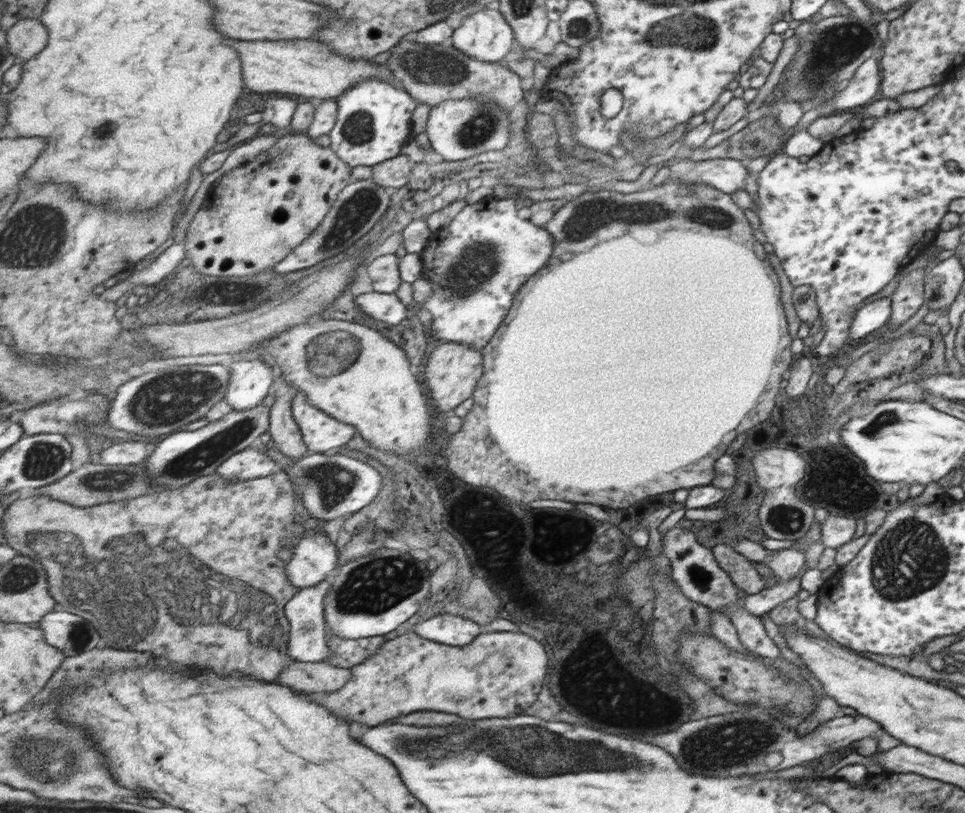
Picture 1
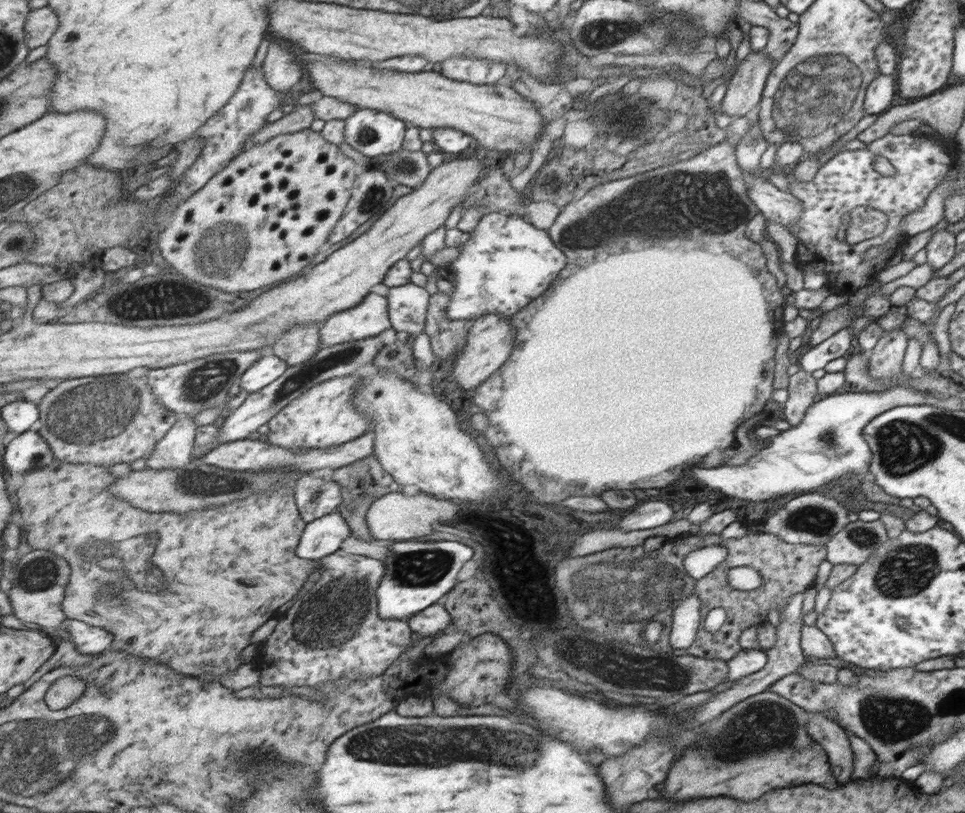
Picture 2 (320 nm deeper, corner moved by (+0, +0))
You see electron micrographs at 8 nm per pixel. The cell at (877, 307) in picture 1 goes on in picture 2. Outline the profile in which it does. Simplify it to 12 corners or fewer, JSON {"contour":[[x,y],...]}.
{"contour":[[849,328],[838,330],[799,358],[811,373],[849,348]]}

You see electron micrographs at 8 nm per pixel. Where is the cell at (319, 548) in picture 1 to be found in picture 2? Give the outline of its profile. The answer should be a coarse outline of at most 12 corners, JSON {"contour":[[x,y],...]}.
{"contour":[[338,510],[311,521],[297,554],[316,562],[351,528]]}

